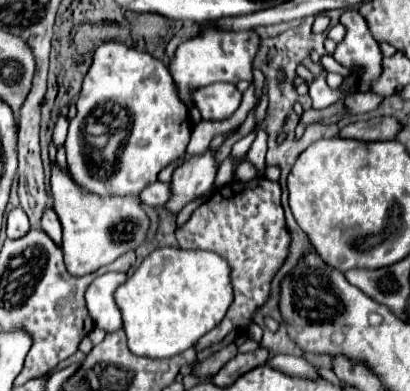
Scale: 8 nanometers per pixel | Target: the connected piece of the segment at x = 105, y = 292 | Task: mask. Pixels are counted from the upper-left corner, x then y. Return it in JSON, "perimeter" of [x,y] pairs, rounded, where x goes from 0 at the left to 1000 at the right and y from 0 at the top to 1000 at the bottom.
{"perimeter":[[[268,696],[239,708],[210,744],[210,775],[234,836],[259,852],[288,847],[298,836],[298,801],[278,770],[278,744],[293,734],[312,706],[298,696]]]}

